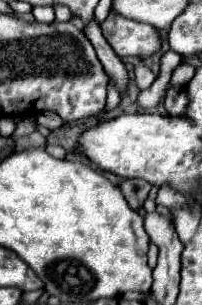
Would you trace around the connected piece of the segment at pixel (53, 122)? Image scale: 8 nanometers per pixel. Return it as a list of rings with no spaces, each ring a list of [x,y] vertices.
[[[46,109],[46,111],[42,111],[42,113],[38,113],[36,115],[36,121],[40,123],[40,125],[44,125],[44,127],[48,127],[50,131],[54,131],[54,129],[58,129],[58,127],[62,127],[62,117],[56,113],[56,111],[50,111],[50,109]]]

